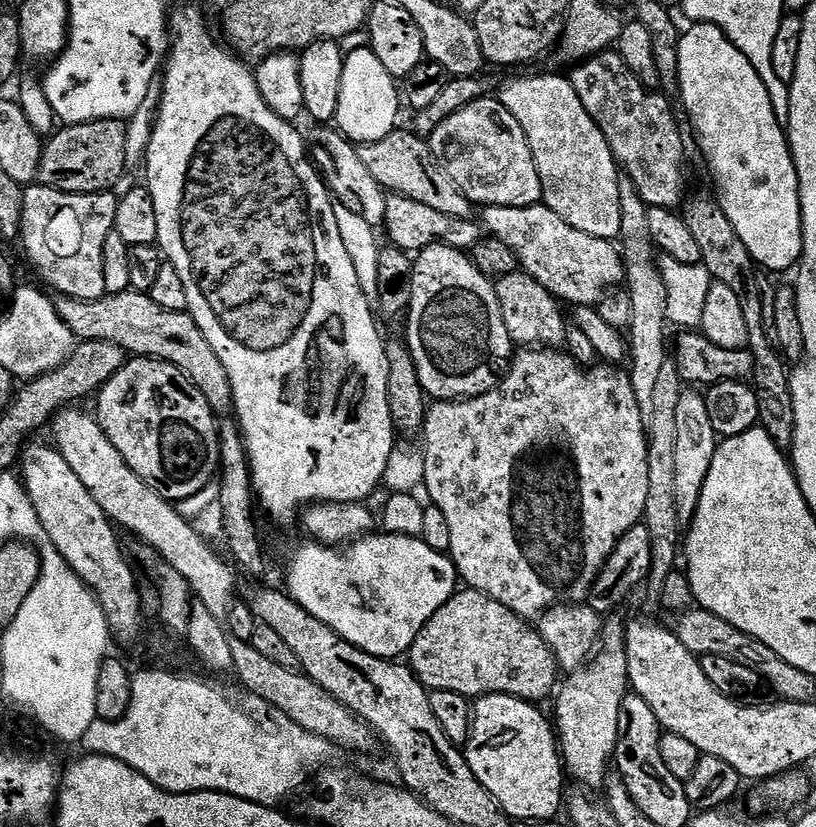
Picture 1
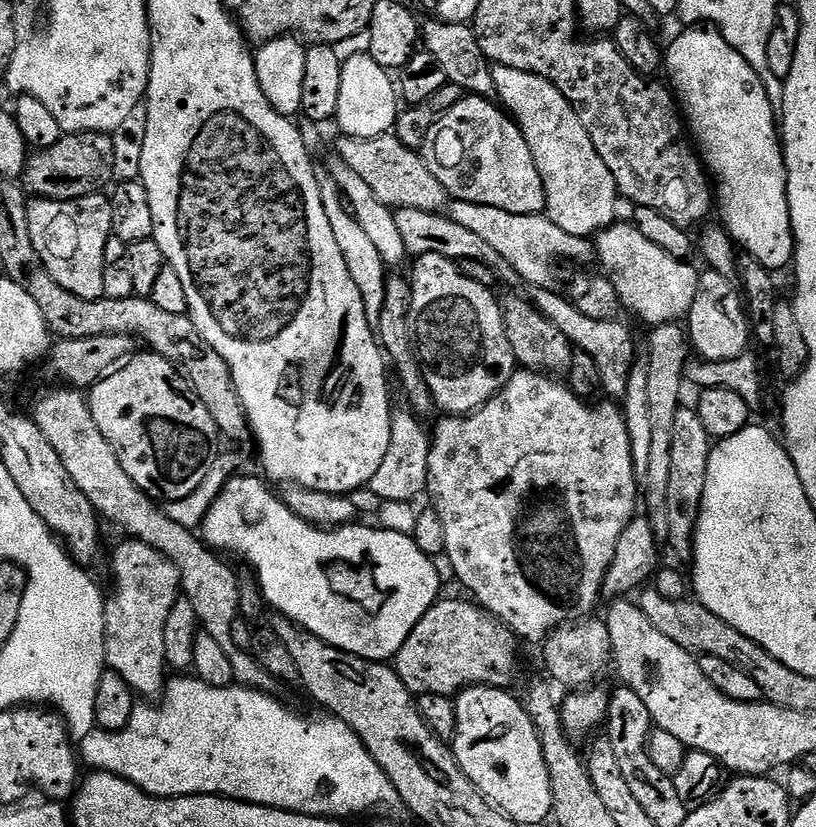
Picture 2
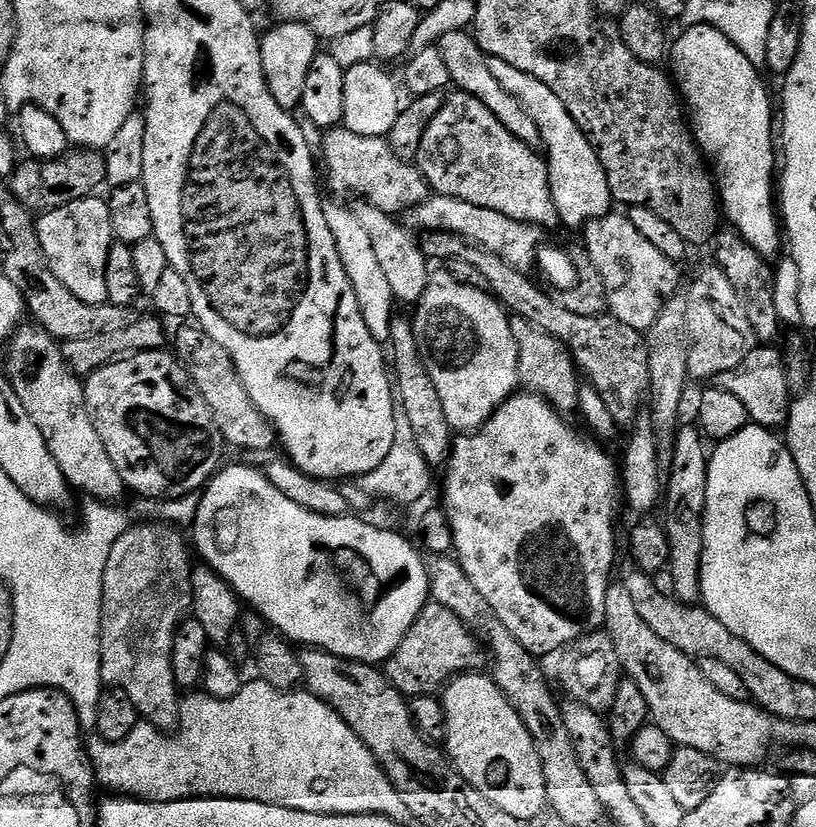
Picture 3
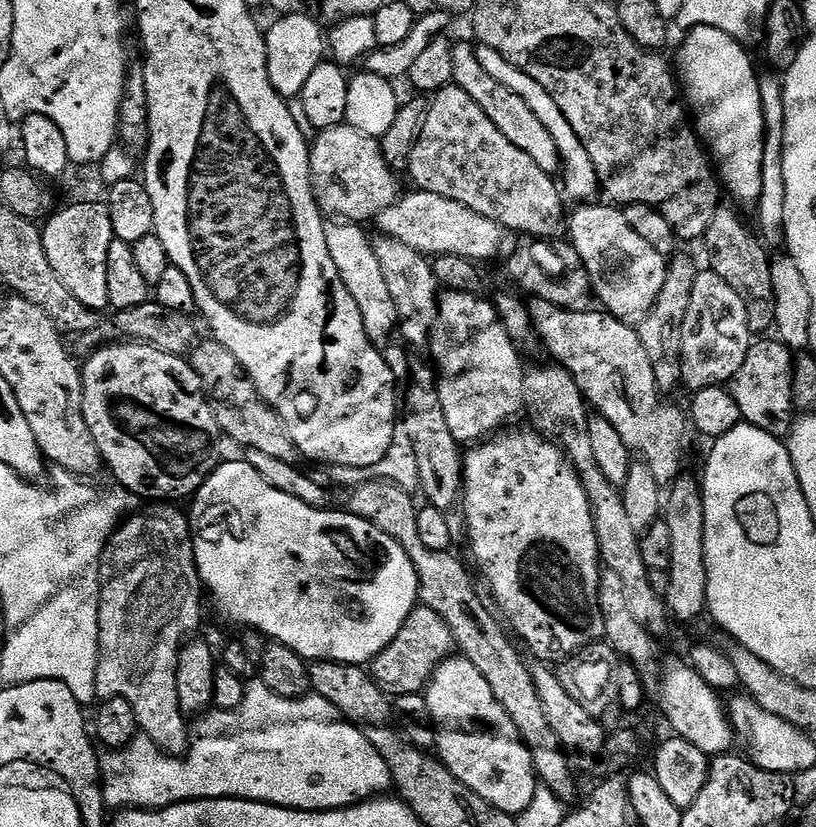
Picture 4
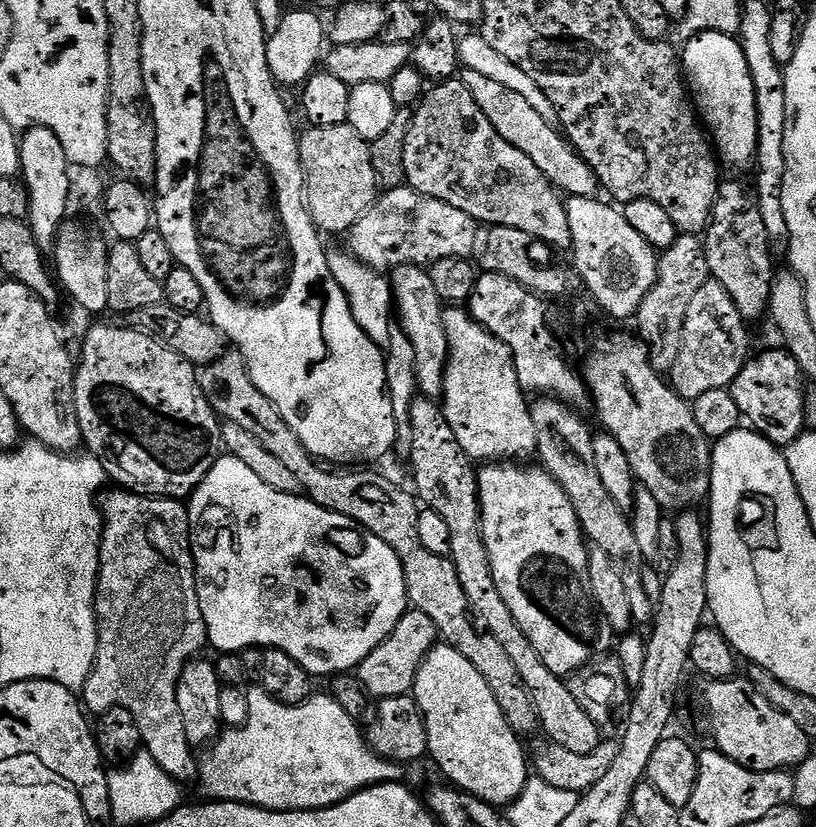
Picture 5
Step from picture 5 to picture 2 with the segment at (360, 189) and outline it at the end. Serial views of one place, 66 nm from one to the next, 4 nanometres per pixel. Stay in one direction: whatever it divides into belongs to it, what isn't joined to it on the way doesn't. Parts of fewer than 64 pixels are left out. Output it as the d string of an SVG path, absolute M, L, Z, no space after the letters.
M395 134L369 140L349 136L341 141L340 152L338 152L339 159L344 160L346 166L350 166L350 170L354 170L354 174L358 174L358 178L363 178L366 181L366 186L370 186L370 190L374 190L374 194L387 208L393 210L413 208L414 210L426 210L440 214L449 207L448 191L444 189L442 182L438 182L438 178L434 178L434 174L430 174L430 166L426 166L423 155L417 149L406 146Z

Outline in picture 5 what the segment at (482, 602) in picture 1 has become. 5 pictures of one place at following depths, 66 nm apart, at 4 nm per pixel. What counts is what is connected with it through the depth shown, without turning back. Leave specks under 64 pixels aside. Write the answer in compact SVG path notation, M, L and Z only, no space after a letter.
M415 610L406 611L390 635L374 650L370 650L370 654L366 654L366 658L354 670L354 675L365 693L376 700L409 695L416 687L416 675L422 662L437 644L438 633L430 617Z

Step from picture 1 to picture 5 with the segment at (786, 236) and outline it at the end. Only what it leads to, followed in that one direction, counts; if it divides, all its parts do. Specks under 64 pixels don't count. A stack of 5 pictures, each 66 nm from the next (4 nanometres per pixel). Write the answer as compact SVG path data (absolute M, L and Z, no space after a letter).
M697 32L687 37L688 44L682 48L682 71L686 87L694 97L694 107L710 137L715 155L732 168L744 168L756 159L758 146L757 110L754 102L754 84L750 78L750 68L746 66L746 56L736 36L727 36L725 32Z

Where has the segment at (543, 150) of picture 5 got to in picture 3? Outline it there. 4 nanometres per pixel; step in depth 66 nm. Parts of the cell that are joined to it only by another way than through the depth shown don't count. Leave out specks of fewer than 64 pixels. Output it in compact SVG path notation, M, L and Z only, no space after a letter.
M471 31L446 34L440 39L438 47L446 62L446 67L450 69L452 84L459 91L478 98L478 102L482 102L482 106L486 106L486 110L490 110L490 114L494 114L494 118L498 118L498 122L502 122L502 126L506 126L506 130L510 130L510 134L514 134L514 138L518 138L533 150L541 147L538 126L534 126L534 118L530 118L530 114L524 109L522 102L518 102L518 98L514 98L514 94L507 92L502 86L502 82L498 82L498 78L494 78L488 65L488 57L478 46L476 37Z

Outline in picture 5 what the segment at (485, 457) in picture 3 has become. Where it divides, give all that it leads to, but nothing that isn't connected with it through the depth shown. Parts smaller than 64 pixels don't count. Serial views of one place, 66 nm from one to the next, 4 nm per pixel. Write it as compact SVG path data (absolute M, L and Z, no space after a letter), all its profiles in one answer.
M488 462L479 469L476 481L478 482L478 494L480 495L480 525L482 526L482 538L484 539L484 545L486 546L486 554L490 554L490 570L492 571L492 577L494 578L494 586L498 586L498 594L502 594L502 602L506 602L506 606L510 606L510 614L514 614L514 622L518 622L518 626L522 626L522 634L526 634L526 638L530 638L530 646L534 646L534 650L538 650L538 654L542 658L542 662L546 662L546 666L550 666L550 670L554 675L561 678L571 677L573 674L580 671L582 668L589 667L590 662L595 656L600 656L604 651L611 649L614 644L614 633L612 627L608 625L607 620L600 611L598 611L594 598L592 597L592 587L590 586L590 574L588 573L588 553L590 551L589 545L586 543L586 537L584 532L580 529L580 522L578 520L578 514L574 510L574 506L570 502L570 498L566 494L566 490L562 490L562 486L555 478L551 476L548 471L542 466L535 466L536 468L524 468L528 466L521 466L516 462Z

